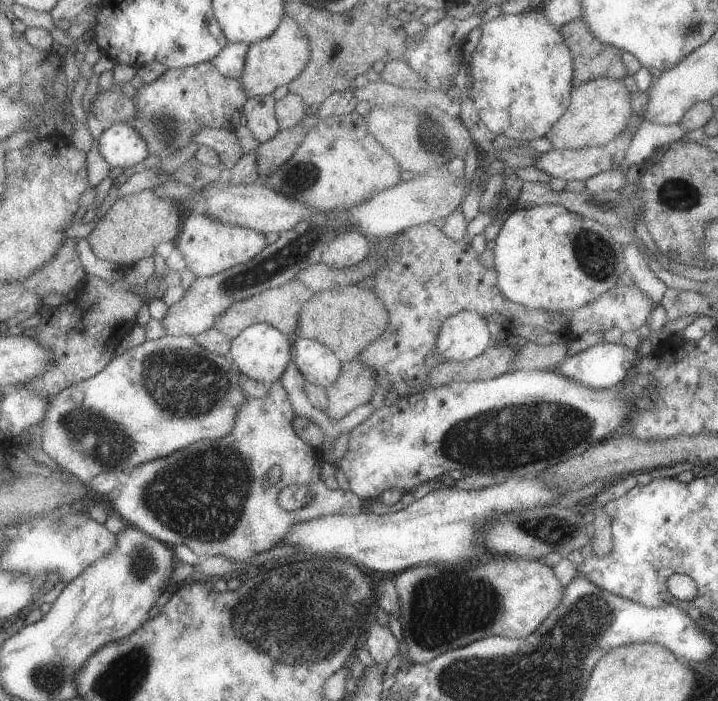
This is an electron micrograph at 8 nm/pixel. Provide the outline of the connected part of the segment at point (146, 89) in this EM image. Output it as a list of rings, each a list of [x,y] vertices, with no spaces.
[[[206,61],[200,65],[166,70],[156,81],[144,84],[134,100],[139,116],[130,124],[147,140],[149,153],[163,159],[175,156],[189,146],[201,128],[223,128],[236,132],[250,98],[240,80],[228,78],[212,61]]]

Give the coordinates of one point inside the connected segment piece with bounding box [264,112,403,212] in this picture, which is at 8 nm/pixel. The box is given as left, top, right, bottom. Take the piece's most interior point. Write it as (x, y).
(340, 164)

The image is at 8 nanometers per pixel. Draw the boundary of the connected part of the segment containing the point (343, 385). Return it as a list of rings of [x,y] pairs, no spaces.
[[[361,360],[343,362],[340,378],[326,389],[329,406],[326,413],[332,420],[341,420],[359,406],[367,405],[375,396],[375,372]]]

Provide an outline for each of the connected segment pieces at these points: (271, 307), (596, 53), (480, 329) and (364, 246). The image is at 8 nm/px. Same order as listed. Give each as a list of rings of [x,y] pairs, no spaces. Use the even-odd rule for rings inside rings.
[[[299,280],[287,282],[287,284],[283,284],[280,288],[271,288],[248,300],[235,302],[233,306],[227,308],[225,314],[219,314],[219,316],[217,316],[215,328],[217,328],[223,336],[227,336],[229,340],[233,340],[237,338],[237,336],[240,336],[245,328],[249,328],[249,326],[253,326],[253,324],[267,323],[281,330],[281,332],[287,334],[290,338],[295,339],[299,333],[299,328],[301,328],[301,312],[303,311],[304,305],[314,294],[311,288],[305,286],[305,284],[299,282]]]
[[[579,17],[563,24],[558,30],[572,54],[573,87],[595,78],[625,78],[622,51],[599,42]]]
[[[461,311],[446,320],[438,338],[438,352],[447,360],[472,361],[493,343],[488,319],[473,311]]]
[[[356,229],[341,232],[331,240],[323,250],[322,263],[336,270],[348,268],[369,257],[369,238],[363,233],[359,234]]]

